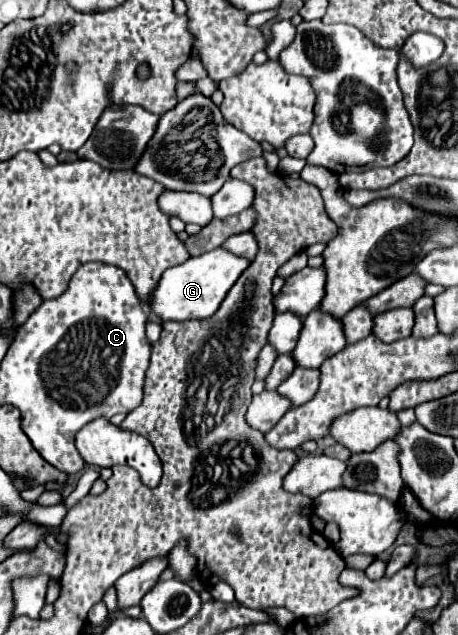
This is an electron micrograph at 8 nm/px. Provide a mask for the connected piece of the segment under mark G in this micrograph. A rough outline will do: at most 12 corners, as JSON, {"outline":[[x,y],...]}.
{"outline":[[213,249],[163,273],[149,311],[207,319],[251,261]]}

